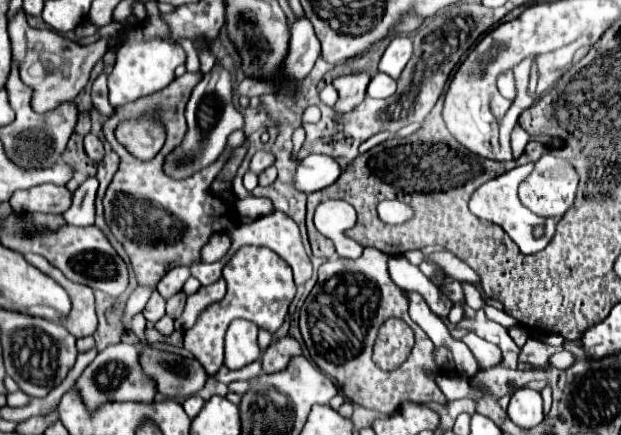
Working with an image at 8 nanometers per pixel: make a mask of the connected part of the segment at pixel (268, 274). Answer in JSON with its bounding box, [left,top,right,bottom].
[184,246,296,376]

